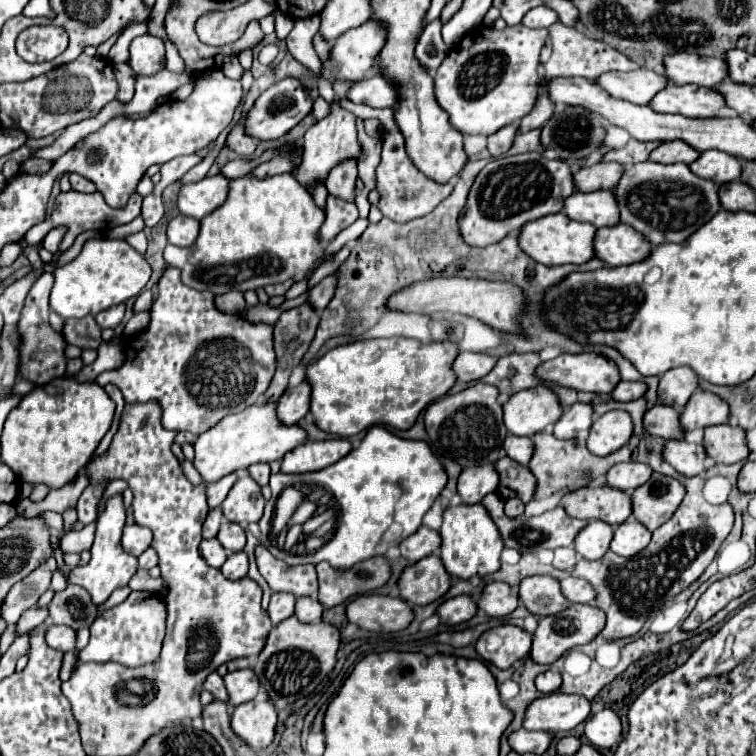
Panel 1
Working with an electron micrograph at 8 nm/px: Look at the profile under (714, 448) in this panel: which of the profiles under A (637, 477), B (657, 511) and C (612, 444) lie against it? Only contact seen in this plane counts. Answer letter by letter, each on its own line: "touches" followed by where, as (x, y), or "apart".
A: apart
B: apart
C: apart

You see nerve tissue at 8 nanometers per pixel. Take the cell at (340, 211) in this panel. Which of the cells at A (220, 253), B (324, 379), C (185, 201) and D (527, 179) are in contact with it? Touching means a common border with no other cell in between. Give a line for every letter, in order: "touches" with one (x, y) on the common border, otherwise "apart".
A: touches (319, 228)
B: apart
C: apart
D: apart

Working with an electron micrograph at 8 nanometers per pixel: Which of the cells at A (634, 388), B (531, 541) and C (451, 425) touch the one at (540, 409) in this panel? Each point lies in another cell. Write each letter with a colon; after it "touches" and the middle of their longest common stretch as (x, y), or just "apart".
A: apart
B: apart
C: touches (503, 420)

